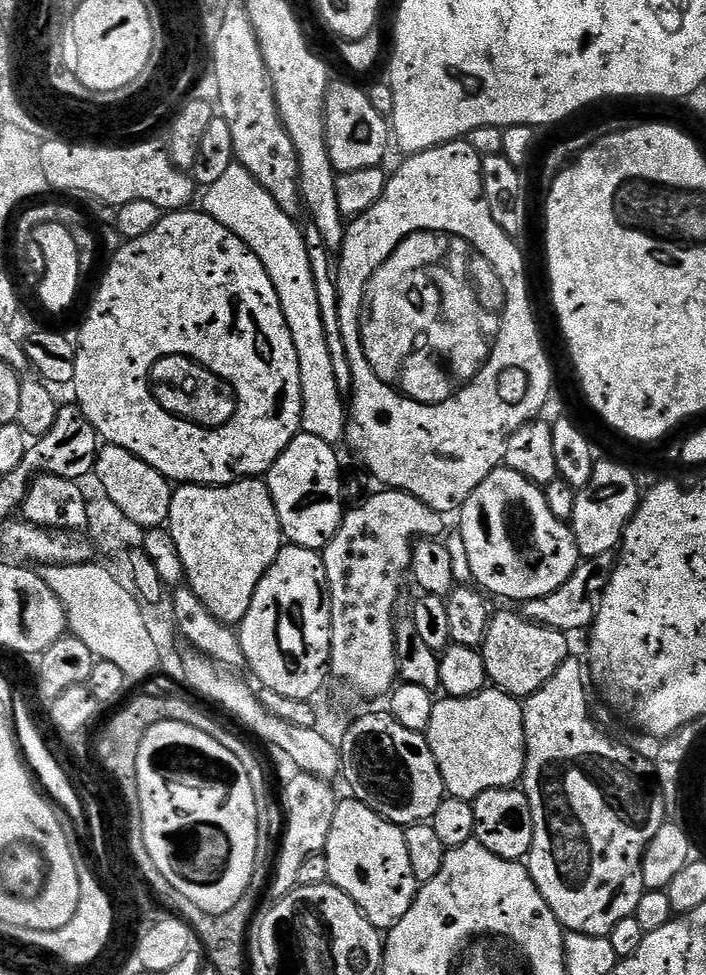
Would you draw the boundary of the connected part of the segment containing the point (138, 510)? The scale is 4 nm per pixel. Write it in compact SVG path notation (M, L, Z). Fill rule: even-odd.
M105 443L96 453L95 472L102 478L102 486L106 486L106 494L110 494L114 506L122 510L125 521L130 525L137 524L140 530L161 527L170 514L173 485L163 477L154 466L148 466L130 450Z

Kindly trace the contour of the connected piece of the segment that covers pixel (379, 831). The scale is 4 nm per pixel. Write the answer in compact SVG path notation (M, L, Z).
M341 799L334 810L333 825L323 854L329 862L328 879L341 888L366 914L375 928L391 930L412 909L418 881L410 864L404 828L391 824L361 800Z

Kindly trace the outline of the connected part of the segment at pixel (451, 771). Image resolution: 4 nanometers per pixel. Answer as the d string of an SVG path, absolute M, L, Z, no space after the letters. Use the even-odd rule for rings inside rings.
M495 686L473 696L443 699L435 701L426 735L444 779L445 793L475 802L486 790L519 785L528 761L523 703Z

